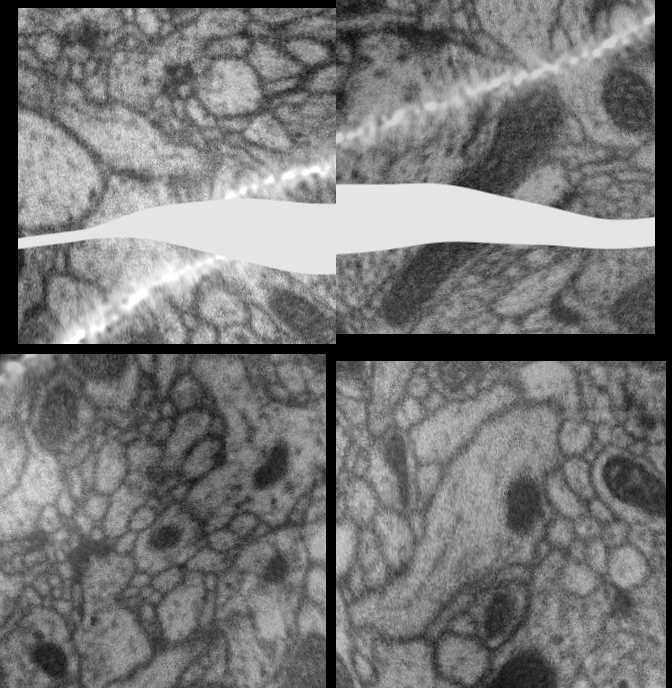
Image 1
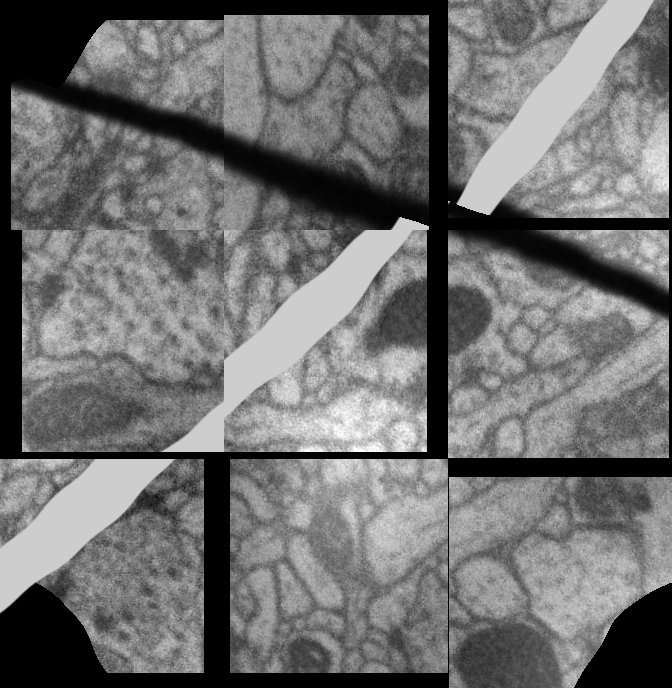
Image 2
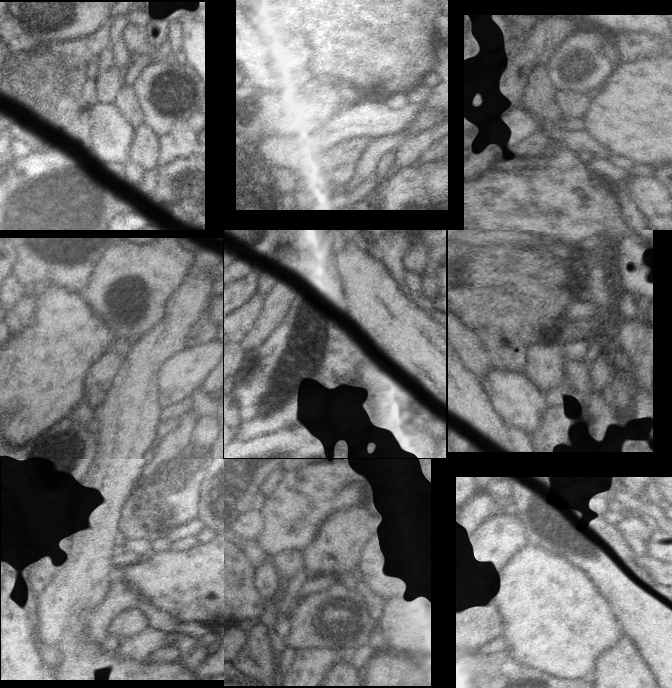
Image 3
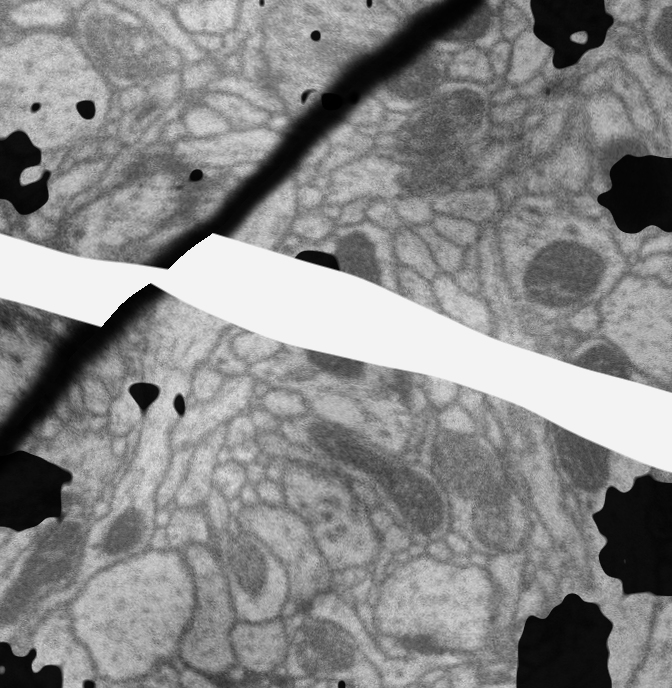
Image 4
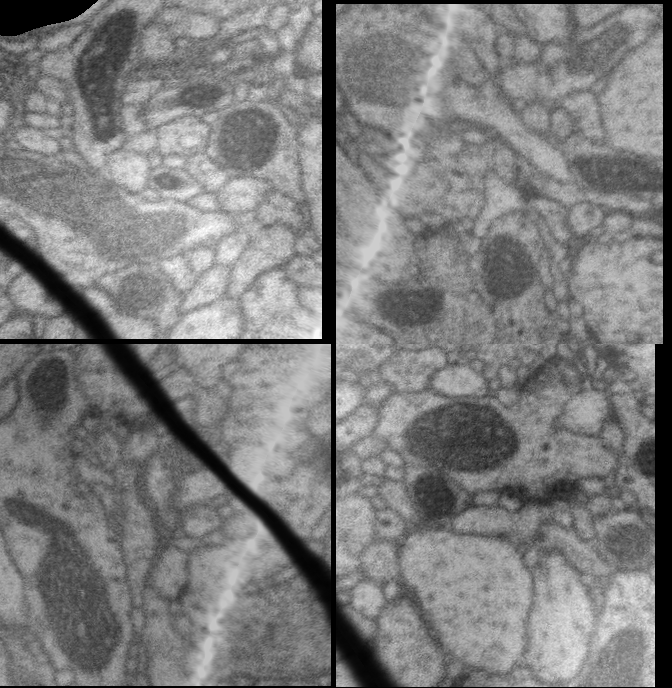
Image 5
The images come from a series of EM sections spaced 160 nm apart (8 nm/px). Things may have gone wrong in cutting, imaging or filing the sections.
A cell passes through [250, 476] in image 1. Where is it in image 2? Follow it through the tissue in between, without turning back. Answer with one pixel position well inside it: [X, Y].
[412, 319]

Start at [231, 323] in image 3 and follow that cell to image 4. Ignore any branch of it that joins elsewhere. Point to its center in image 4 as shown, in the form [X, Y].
[411, 251]

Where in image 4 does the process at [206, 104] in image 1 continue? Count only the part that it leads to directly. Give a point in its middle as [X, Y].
[130, 409]

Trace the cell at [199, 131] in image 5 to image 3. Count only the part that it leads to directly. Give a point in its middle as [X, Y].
[182, 140]

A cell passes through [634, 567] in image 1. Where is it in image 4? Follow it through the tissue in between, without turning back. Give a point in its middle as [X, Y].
[530, 50]

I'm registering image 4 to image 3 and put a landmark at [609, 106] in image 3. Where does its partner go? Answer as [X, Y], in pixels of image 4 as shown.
[102, 90]

